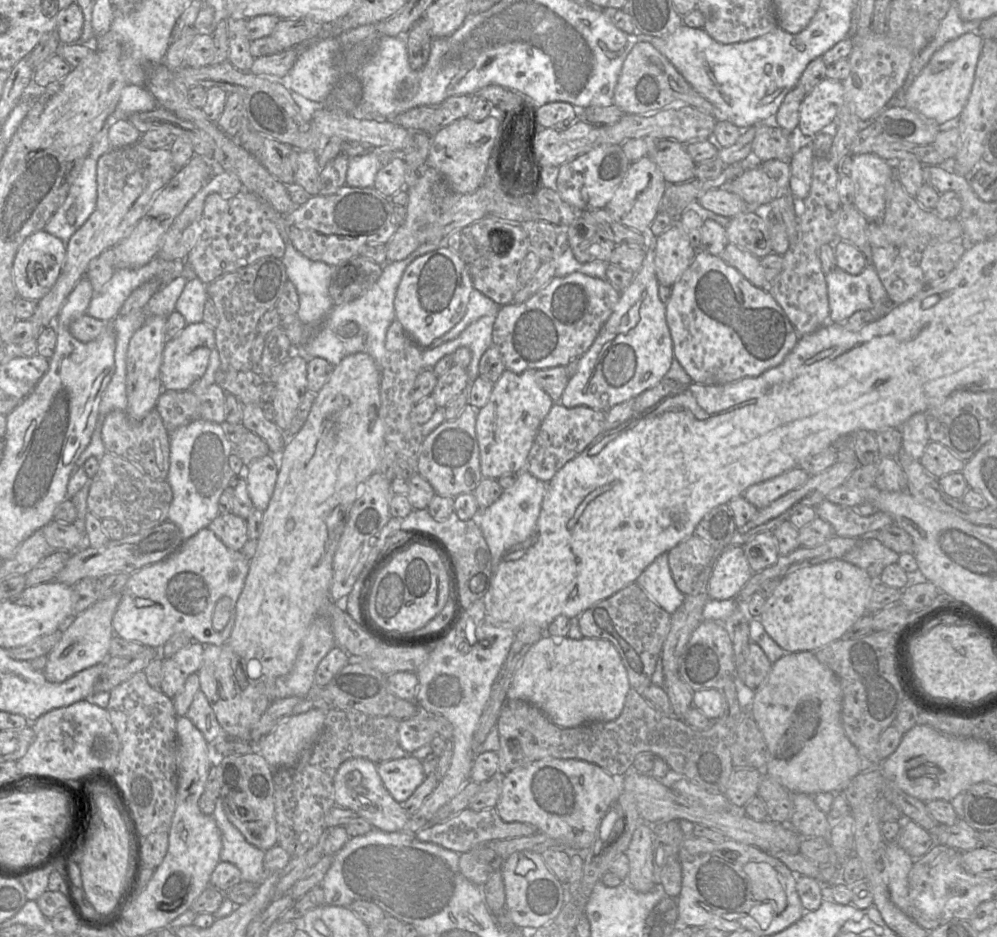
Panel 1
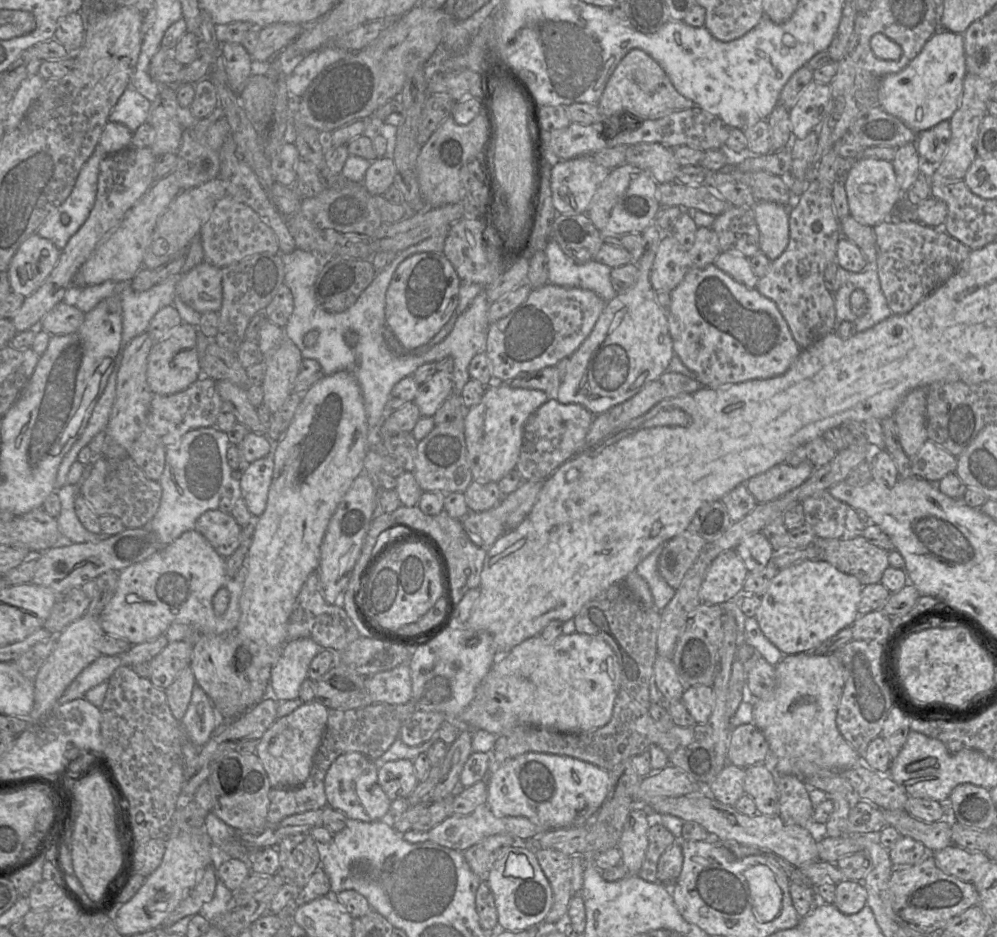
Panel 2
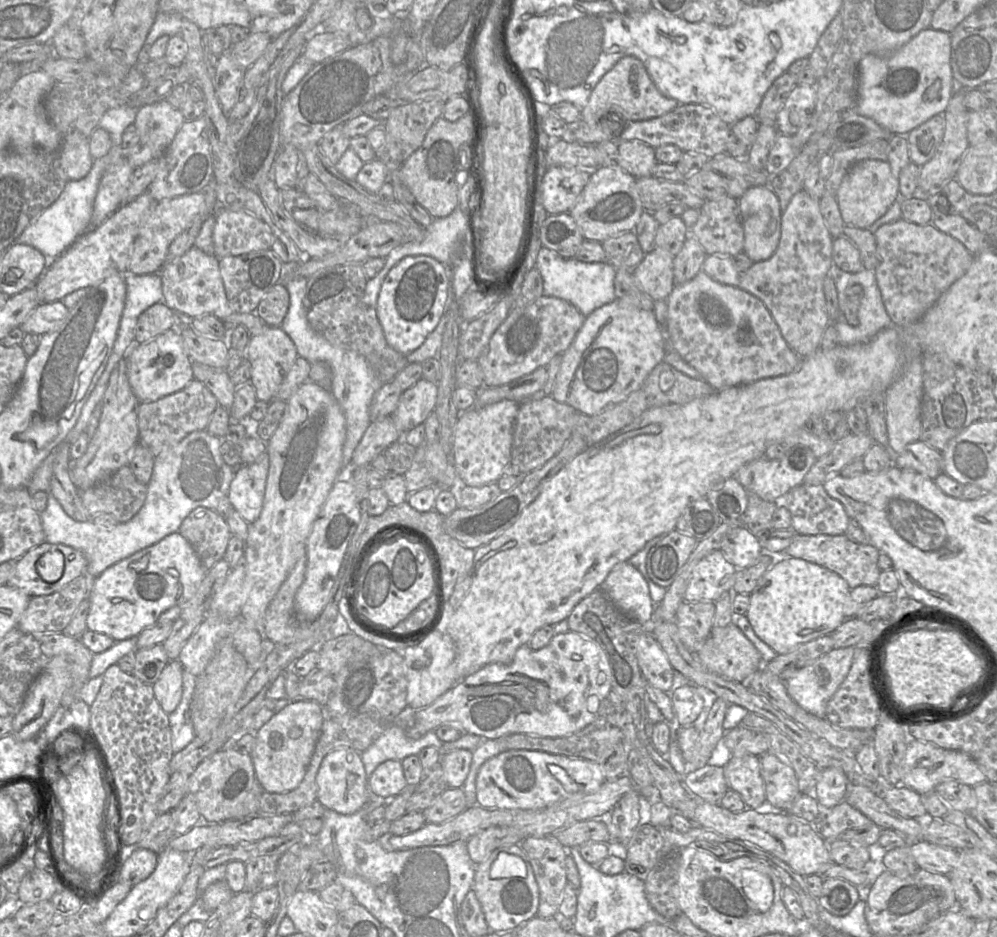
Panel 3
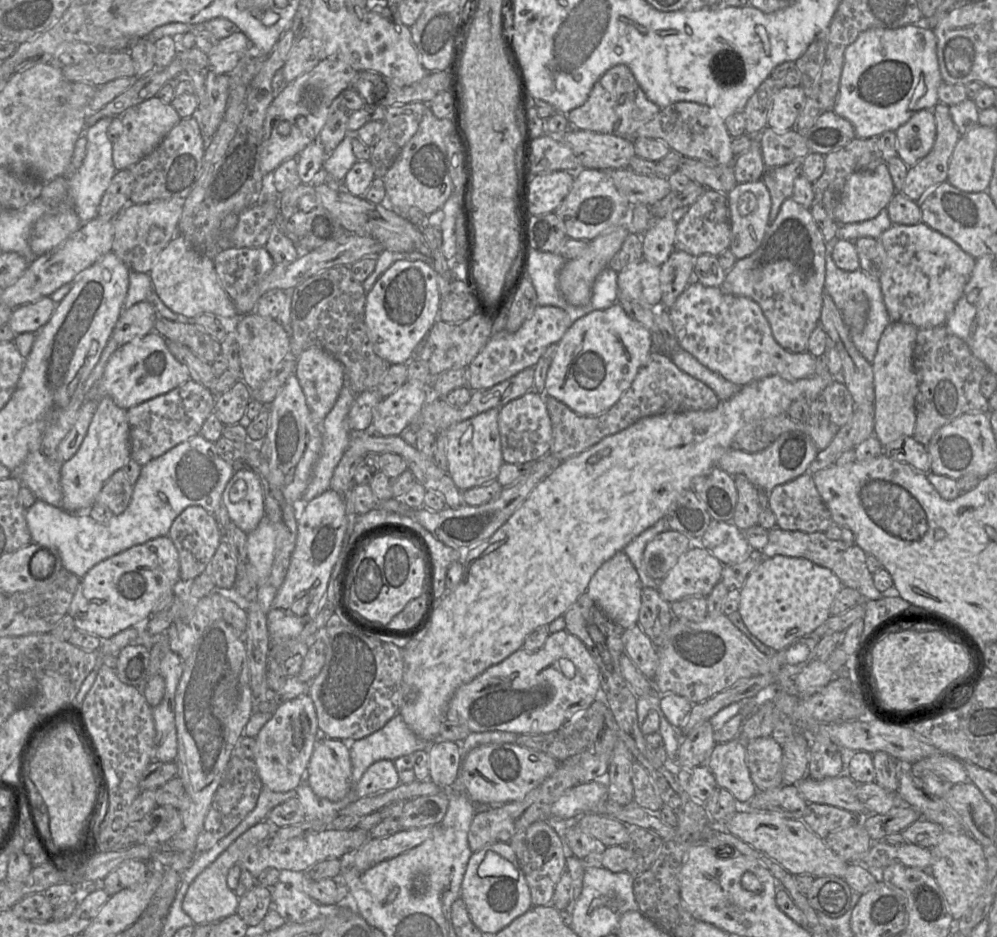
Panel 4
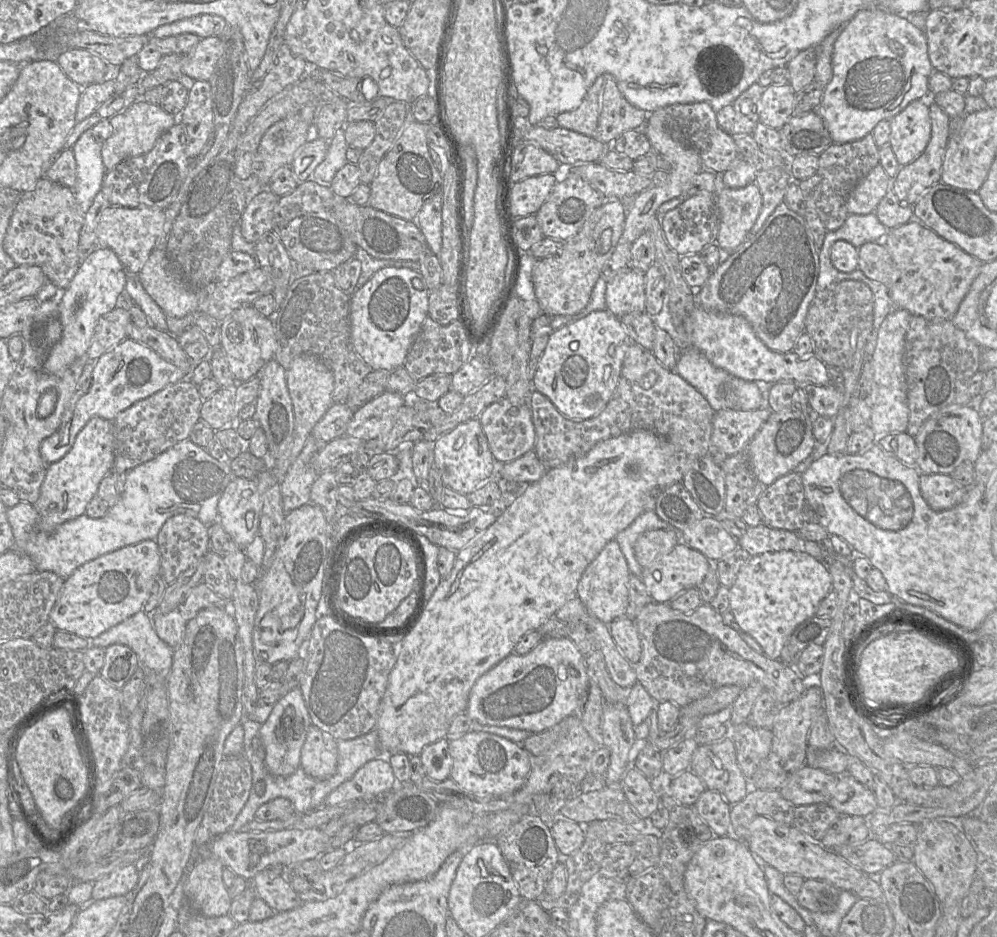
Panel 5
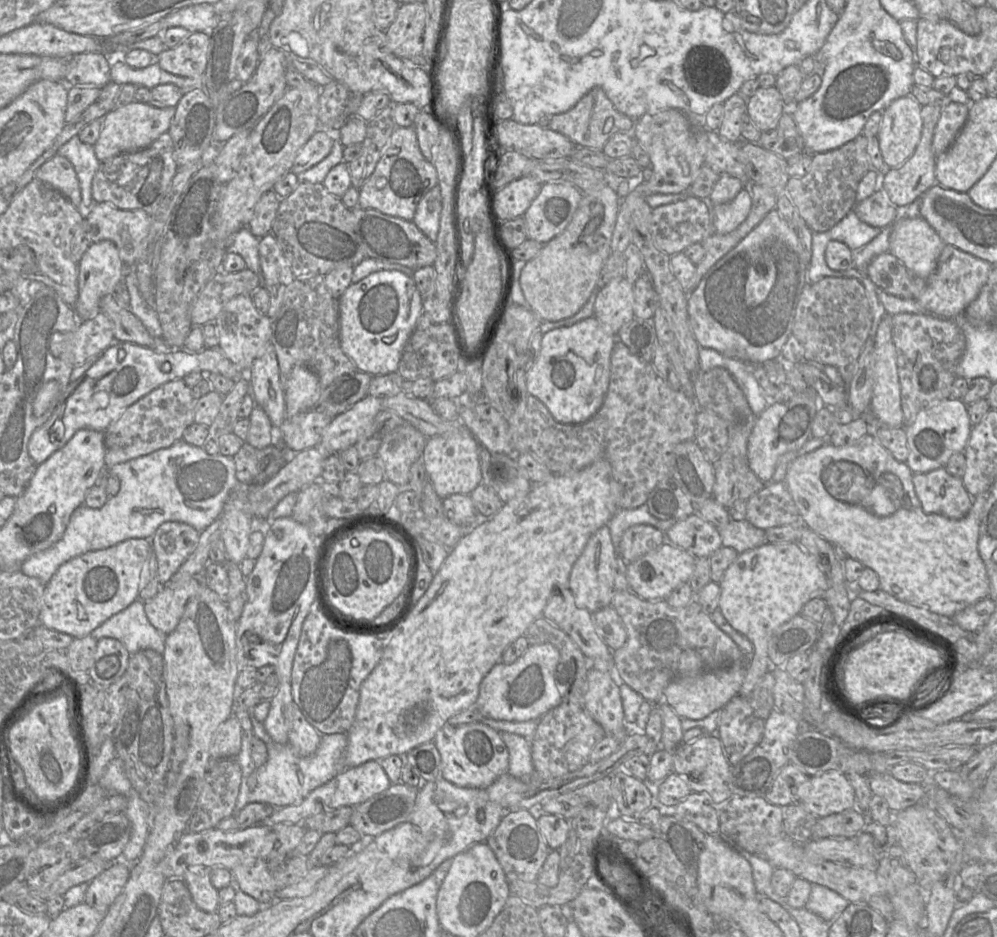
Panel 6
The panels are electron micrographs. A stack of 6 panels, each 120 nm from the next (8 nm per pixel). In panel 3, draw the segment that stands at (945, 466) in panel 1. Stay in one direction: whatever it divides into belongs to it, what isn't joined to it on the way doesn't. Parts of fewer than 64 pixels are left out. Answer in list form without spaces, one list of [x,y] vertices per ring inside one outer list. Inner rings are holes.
[[[923,441],[909,443],[896,455],[894,464],[900,468],[912,469],[931,479],[943,472],[942,452]]]

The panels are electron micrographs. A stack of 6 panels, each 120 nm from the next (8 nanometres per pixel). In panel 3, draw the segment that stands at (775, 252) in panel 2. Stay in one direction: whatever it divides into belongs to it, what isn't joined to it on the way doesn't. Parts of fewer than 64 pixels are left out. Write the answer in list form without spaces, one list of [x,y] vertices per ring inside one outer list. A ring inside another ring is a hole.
[[[769,186],[749,188],[739,199],[744,229],[743,252],[753,261],[773,256],[781,236],[782,211],[779,199]]]

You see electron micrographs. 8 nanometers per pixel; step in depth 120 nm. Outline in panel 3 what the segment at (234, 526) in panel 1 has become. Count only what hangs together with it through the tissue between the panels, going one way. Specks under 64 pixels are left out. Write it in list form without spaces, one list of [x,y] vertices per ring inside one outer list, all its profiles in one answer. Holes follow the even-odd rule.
[[[206,507],[194,509],[182,521],[178,532],[189,542],[207,571],[223,558],[232,536],[227,520]]]

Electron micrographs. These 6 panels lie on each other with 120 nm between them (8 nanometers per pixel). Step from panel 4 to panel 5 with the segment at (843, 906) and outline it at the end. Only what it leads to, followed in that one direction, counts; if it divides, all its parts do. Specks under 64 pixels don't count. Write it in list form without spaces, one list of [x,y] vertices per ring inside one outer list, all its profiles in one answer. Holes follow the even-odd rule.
[[[805,879],[796,898],[810,912],[828,913],[836,909],[841,891],[825,881]]]

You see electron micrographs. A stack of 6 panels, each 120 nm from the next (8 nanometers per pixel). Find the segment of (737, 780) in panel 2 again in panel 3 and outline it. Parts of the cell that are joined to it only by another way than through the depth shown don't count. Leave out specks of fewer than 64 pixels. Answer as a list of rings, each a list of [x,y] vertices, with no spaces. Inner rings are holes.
[[[711,764],[688,770],[683,775],[683,783],[694,796],[712,804],[719,804],[729,789],[723,767]]]

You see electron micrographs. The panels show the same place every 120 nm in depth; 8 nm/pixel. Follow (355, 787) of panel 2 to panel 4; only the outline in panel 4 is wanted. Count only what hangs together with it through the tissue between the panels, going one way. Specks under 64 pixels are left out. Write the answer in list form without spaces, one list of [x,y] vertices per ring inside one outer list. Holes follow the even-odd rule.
[[[326,736],[316,740],[305,774],[305,780],[316,796],[337,802],[352,790],[348,744]]]

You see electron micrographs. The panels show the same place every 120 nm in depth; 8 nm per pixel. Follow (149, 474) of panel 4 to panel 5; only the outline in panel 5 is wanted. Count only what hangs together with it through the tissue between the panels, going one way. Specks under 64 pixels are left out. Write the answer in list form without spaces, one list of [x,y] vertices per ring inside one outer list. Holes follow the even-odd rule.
[[[188,438],[175,444],[154,459],[129,470],[121,499],[102,518],[90,518],[84,513],[64,522],[53,532],[46,533],[37,528],[39,516],[33,504],[20,501],[17,505],[7,508],[7,519],[14,536],[12,549],[28,555],[34,563],[36,571],[50,571],[66,579],[84,563],[104,554],[143,540],[155,540],[162,526],[172,516],[186,514],[210,526],[218,520],[219,500],[234,477],[236,476],[231,469],[230,461],[215,459],[205,448],[196,445]]]

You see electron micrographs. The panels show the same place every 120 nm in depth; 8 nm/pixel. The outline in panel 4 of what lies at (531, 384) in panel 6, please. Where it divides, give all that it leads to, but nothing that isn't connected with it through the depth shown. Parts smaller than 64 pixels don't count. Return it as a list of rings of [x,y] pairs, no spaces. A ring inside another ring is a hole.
[[[616,302],[602,310],[594,310],[579,318],[557,343],[557,349],[545,381],[545,395],[554,397],[582,416],[599,415],[608,411],[631,386],[638,370],[646,364],[652,352],[652,333],[631,319]]]

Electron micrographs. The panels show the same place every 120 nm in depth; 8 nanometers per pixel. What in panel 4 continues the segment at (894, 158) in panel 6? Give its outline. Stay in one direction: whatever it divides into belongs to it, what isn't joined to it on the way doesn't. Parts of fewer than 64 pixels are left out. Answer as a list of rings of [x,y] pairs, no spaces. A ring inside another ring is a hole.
[[[922,109],[896,131],[898,156],[914,166],[932,149],[936,139],[936,121],[933,110]]]

